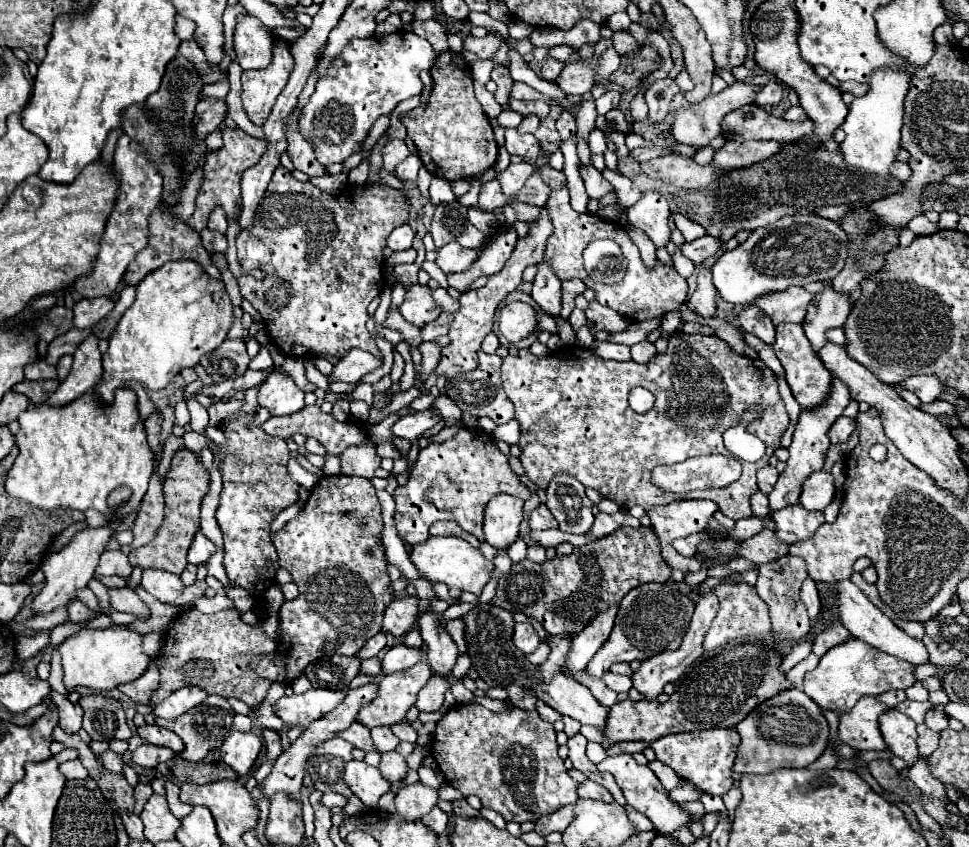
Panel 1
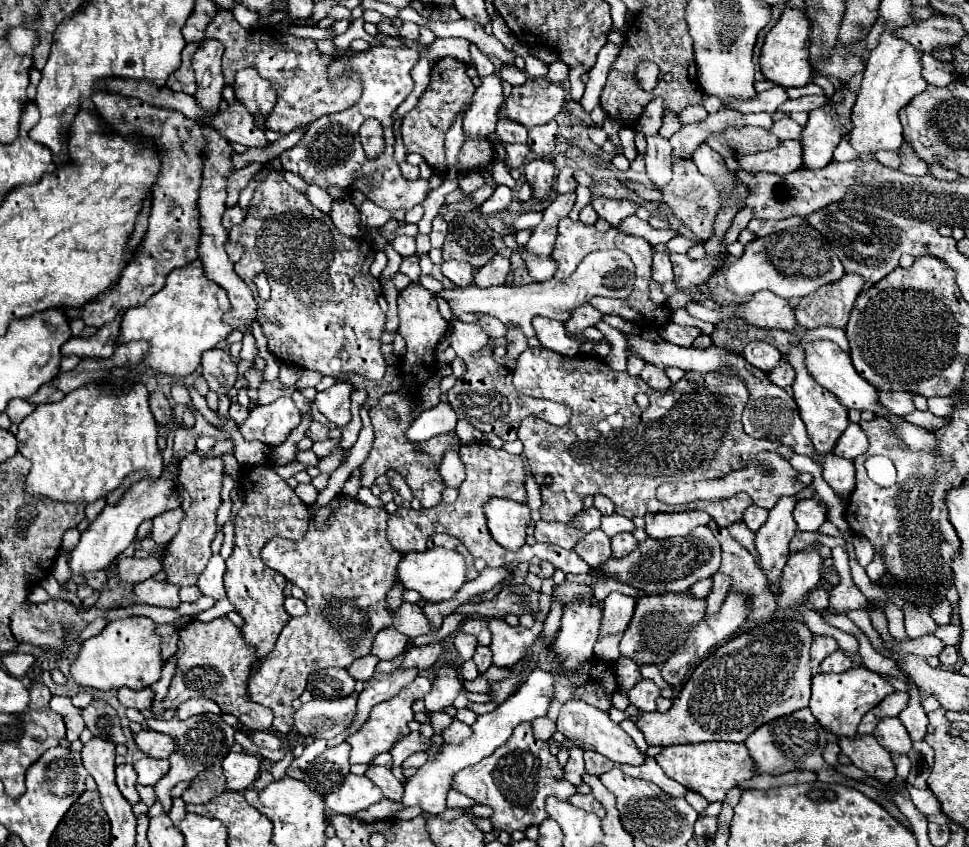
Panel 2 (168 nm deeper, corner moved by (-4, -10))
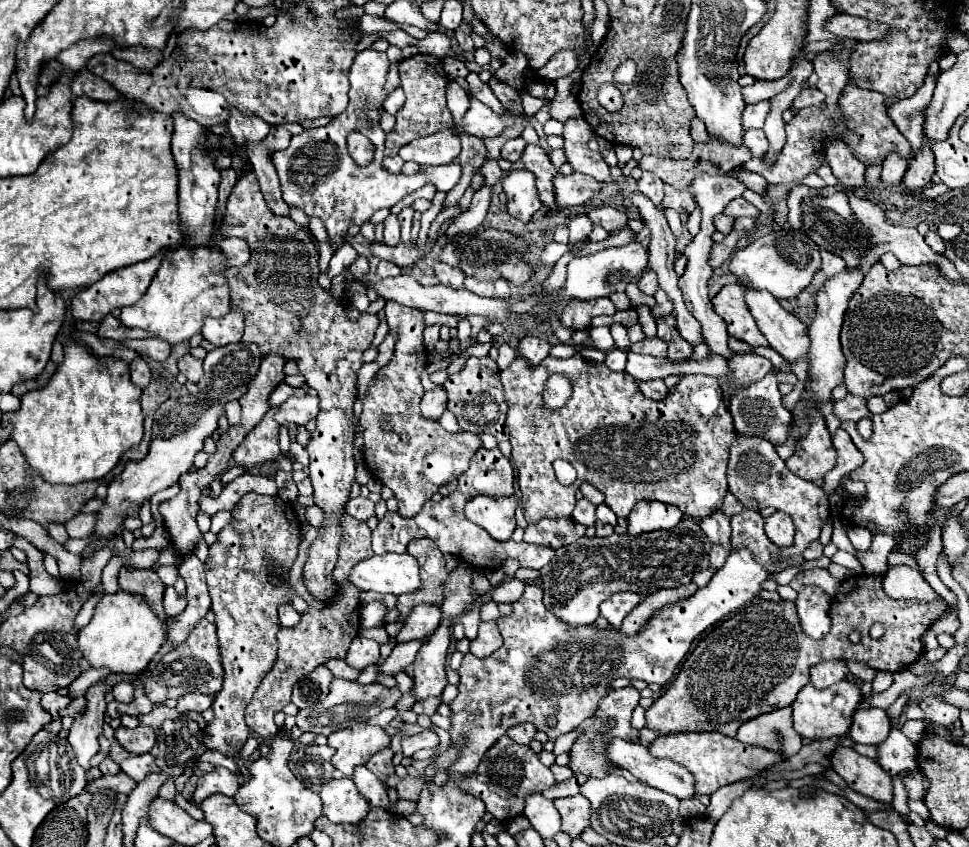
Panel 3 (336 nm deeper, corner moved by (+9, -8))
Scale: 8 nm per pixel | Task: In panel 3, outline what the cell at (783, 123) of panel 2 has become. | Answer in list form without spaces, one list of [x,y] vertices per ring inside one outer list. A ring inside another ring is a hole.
[[[749,129],[743,135],[743,147],[747,147],[751,151],[753,157],[763,157],[767,153],[767,137],[763,133],[763,129]]]

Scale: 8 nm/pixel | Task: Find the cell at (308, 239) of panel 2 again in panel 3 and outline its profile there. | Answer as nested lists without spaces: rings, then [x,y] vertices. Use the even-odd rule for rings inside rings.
[[[245,173],[237,185],[231,191],[231,197],[227,201],[227,211],[223,217],[223,225],[219,229],[223,237],[239,237],[249,243],[251,247],[251,261],[243,269],[227,269],[227,281],[231,287],[231,303],[243,311],[245,315],[245,333],[243,343],[255,343],[259,345],[261,353],[283,353],[287,359],[299,361],[299,371],[305,377],[307,385],[313,387],[319,393],[321,399],[321,411],[317,417],[317,427],[311,433],[311,439],[307,443],[307,451],[311,457],[309,465],[309,479],[313,485],[313,499],[315,505],[323,511],[323,525],[319,527],[319,535],[313,541],[309,549],[309,557],[303,565],[303,583],[307,591],[319,599],[327,601],[335,595],[337,585],[333,579],[335,561],[339,555],[341,545],[341,519],[345,513],[345,505],[349,501],[351,485],[355,479],[355,461],[353,461],[353,399],[355,399],[355,385],[357,385],[357,371],[361,369],[363,361],[361,355],[367,347],[371,347],[371,341],[375,337],[375,329],[379,325],[377,315],[361,313],[359,321],[347,319],[347,305],[337,303],[331,291],[325,291],[317,285],[319,277],[319,255],[315,251],[315,245],[309,237],[307,229],[301,229],[293,223],[289,217],[277,217],[267,209],[267,203],[259,191],[259,183],[255,179],[255,173]]]

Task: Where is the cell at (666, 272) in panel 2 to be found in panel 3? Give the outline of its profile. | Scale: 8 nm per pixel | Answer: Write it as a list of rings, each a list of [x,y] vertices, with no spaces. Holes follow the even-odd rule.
[[[645,271],[643,273],[643,277],[637,281],[637,287],[645,293],[645,295],[655,295],[655,291],[659,289],[657,287],[657,277],[655,277],[655,273],[651,273],[651,271]]]

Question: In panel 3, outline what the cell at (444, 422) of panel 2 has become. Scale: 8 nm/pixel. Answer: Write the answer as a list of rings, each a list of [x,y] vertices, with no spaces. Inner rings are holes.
[[[435,387],[431,391],[425,391],[423,399],[421,399],[421,411],[425,419],[439,419],[441,413],[447,407],[447,393],[441,387]]]

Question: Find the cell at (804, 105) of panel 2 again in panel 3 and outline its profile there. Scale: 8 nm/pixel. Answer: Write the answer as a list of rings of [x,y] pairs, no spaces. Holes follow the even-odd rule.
[[[815,87],[803,89],[797,95],[797,99],[793,101],[795,109],[805,109],[805,107],[813,107],[813,105],[823,105],[823,93],[819,93],[819,89],[815,89]]]

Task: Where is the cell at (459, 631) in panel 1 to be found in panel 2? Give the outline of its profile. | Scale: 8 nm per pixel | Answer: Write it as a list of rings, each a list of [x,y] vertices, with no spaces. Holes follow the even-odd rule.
[[[472,617],[466,619],[460,629],[460,633],[468,633],[474,635],[478,639],[478,645],[490,645],[490,629],[488,629],[488,619],[480,619],[480,617]]]

